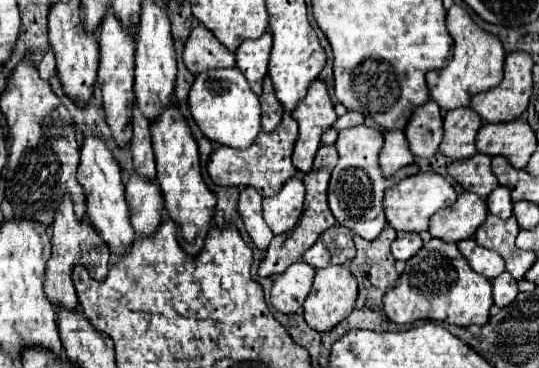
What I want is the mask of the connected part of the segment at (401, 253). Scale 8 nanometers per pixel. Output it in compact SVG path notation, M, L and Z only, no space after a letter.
M399 234L391 246L391 254L395 260L409 260L423 246L423 238L419 234Z

